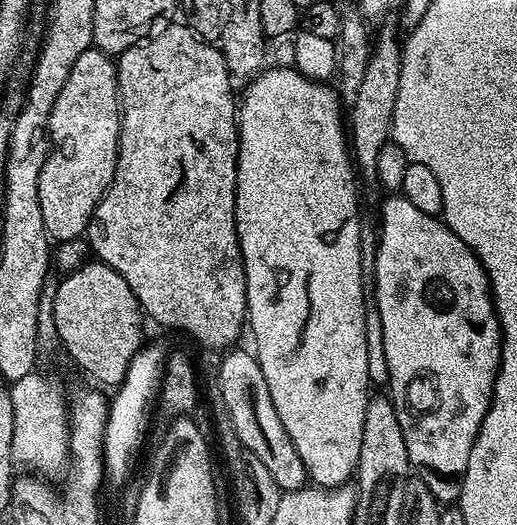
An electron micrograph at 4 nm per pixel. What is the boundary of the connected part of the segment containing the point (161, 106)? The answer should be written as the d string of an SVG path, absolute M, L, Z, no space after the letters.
M181 25L181 27L168 27L165 31L160 31L156 36L154 35L155 34L134 44L133 47L126 49L120 56L118 56L118 62L116 63L116 87L120 90L120 148L116 154L116 168L114 169L112 184L108 186L108 191L102 197L102 201L96 207L96 212L92 215L92 222L88 224L86 238L90 244L91 254L95 256L99 262L113 267L114 270L126 281L126 285L130 285L134 297L140 303L141 312L143 312L151 322L153 319L154 322L161 323L164 327L181 327L186 334L193 335L193 337L204 347L224 347L223 349L228 349L235 344L232 342L239 337L240 330L245 330L246 316L248 314L244 258L240 252L240 242L238 241L238 233L236 232L236 162L238 161L238 149L240 148L240 133L238 130L238 99L235 94L232 96L234 80L228 73L228 66L226 65L224 55L221 53L219 46L217 46L215 42L207 39L199 39L198 36L192 32L191 27L187 25Z

